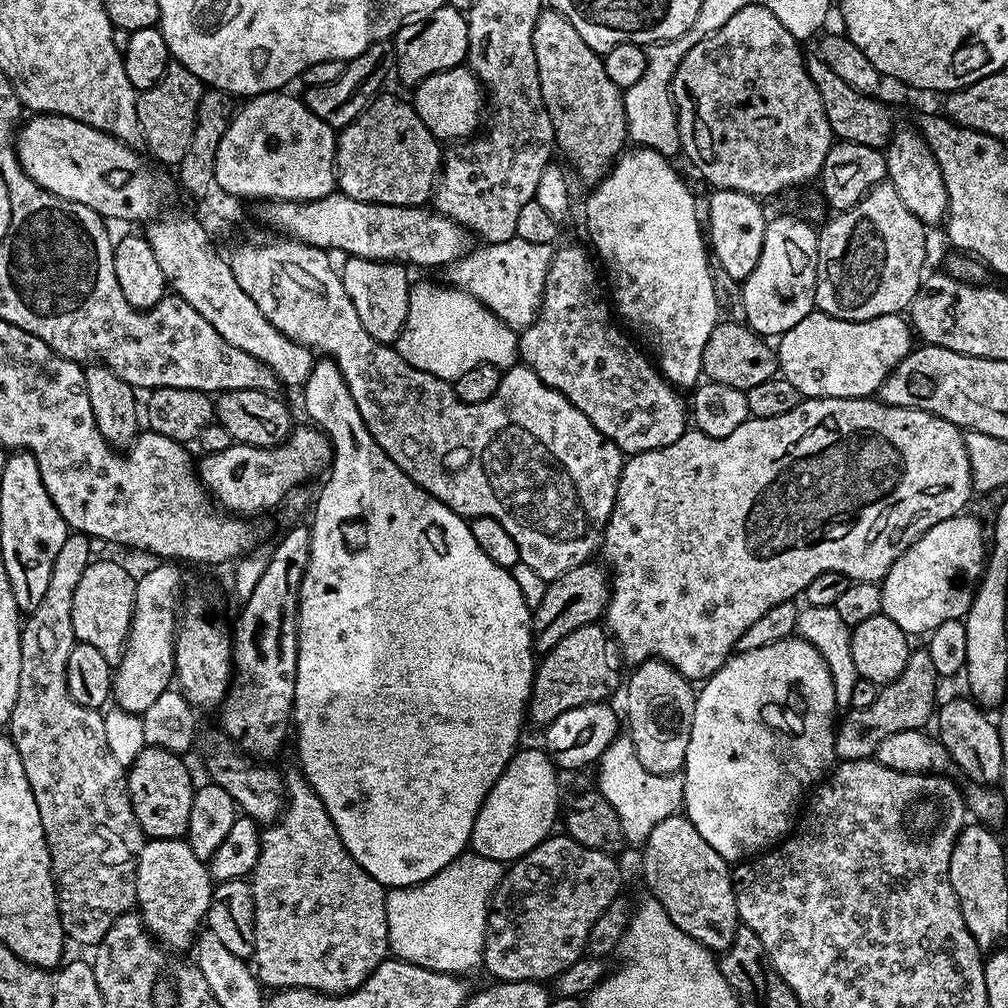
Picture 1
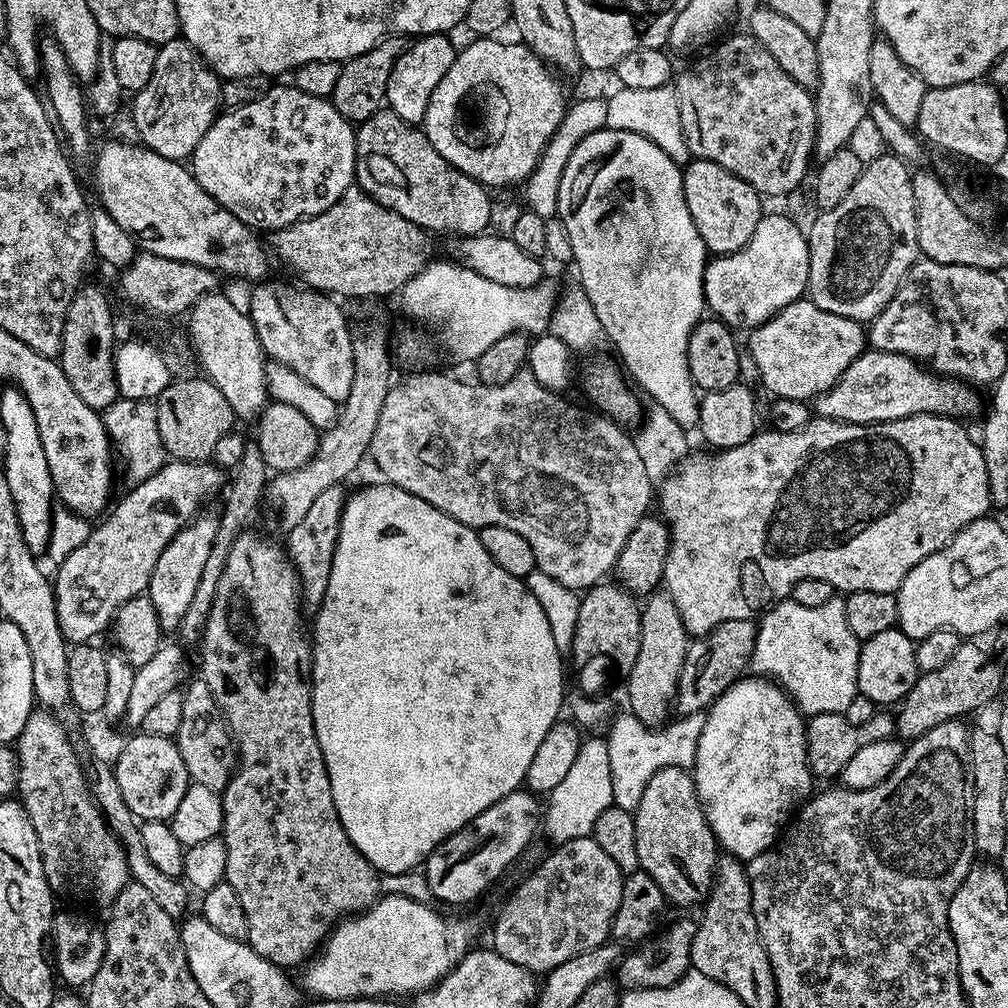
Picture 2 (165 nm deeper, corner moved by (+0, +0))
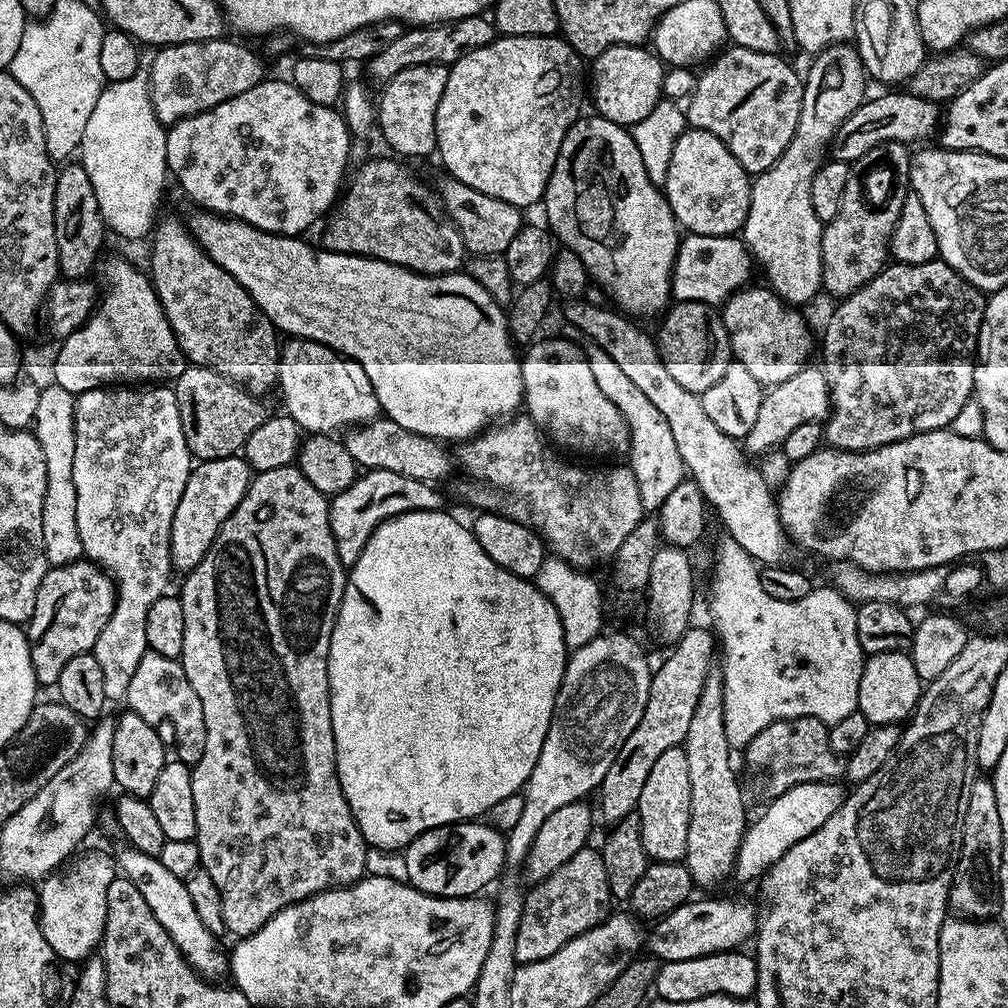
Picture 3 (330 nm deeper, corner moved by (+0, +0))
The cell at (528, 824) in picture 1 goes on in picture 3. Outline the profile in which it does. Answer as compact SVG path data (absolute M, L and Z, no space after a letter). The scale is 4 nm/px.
M461 822L426 830L403 849L407 883L420 892L446 898L462 898L483 893L483 888L500 871L505 871L505 841L505 833L487 822Z

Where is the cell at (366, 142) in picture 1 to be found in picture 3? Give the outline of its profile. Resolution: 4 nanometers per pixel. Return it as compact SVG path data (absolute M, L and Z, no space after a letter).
M444 174L441 177L436 184L440 200L448 211L447 219L458 230L458 234L462 234L465 249L476 258L503 254L522 226L521 209L515 208L510 202L502 202L502 198L490 198L490 194L482 194L453 176Z

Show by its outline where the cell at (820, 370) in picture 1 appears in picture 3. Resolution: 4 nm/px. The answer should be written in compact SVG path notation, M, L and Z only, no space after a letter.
M745 286L722 305L724 325L735 363L746 366L765 389L773 388L786 378L794 378L809 363L814 333L805 317L789 306L767 286Z

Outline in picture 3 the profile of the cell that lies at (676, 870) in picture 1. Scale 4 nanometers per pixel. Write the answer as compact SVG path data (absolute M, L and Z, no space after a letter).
M683 747L666 750L654 762L642 798L638 798L636 812L642 826L642 846L646 846L653 861L683 861L686 854L686 836L690 830L690 766Z

